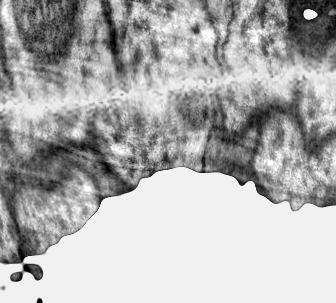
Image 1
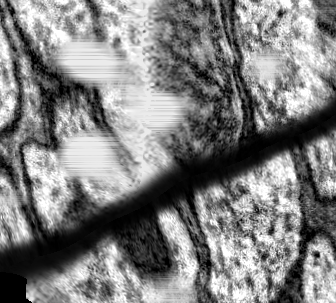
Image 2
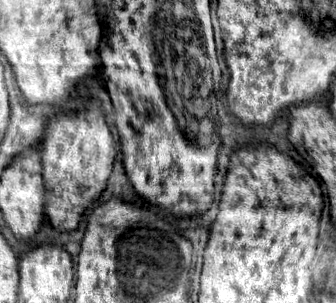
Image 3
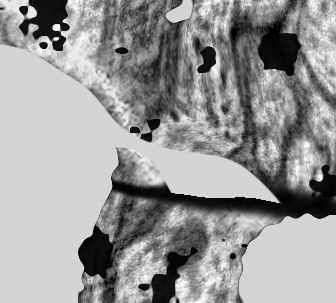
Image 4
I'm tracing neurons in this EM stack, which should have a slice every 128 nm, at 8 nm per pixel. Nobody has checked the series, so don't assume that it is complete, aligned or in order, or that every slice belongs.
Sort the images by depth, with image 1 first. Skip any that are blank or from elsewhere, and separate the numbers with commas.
1, 3, 2, 4

